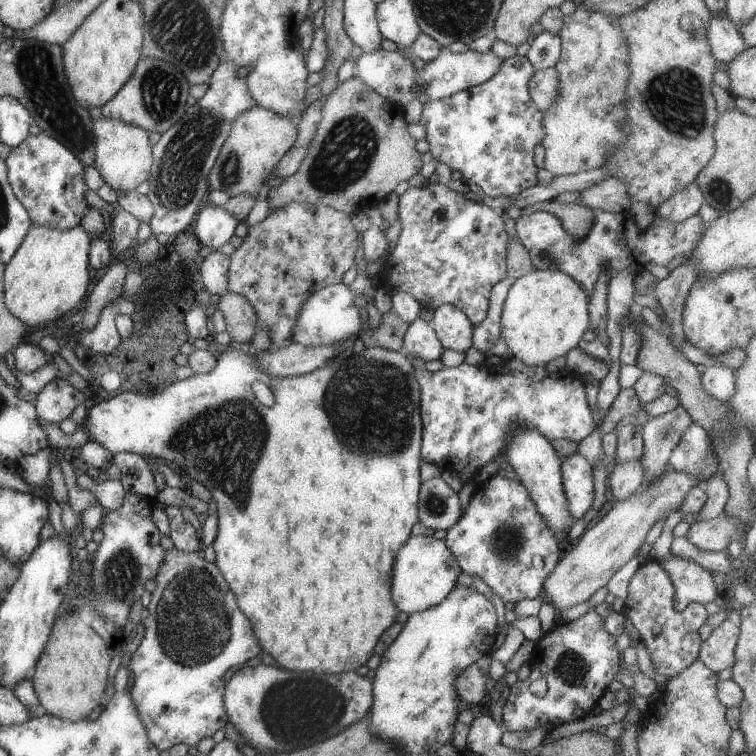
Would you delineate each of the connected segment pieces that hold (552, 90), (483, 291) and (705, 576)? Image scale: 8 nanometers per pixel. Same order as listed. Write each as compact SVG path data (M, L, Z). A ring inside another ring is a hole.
M554 67L536 70L531 75L528 82L528 93L537 110L546 112L546 108L556 99L557 87L557 71Z
M425 184L423 187L407 187L403 194L398 196L398 220L400 221L401 232L398 235L393 252L387 257L379 270L379 274L377 274L380 276L377 288L383 287L391 294L399 291L406 292L421 306L431 308L431 310L443 303L452 304L454 307L459 308L461 312L464 312L467 320L470 320L473 326L481 322L485 318L488 309L491 287L506 276L506 248L508 247L509 237L503 229L503 221L499 214L494 209L490 209L481 203L465 199L462 194L451 190L449 185Z
M665 556L660 562L667 572L674 587L674 607L677 610L688 607L691 603L705 605L718 602L717 588L711 573L700 568L691 560L675 556Z

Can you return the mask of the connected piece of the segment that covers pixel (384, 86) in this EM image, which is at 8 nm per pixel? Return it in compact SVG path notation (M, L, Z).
M379 49L369 54L362 53L353 66L354 76L391 104L403 107L416 98L416 69L399 51Z

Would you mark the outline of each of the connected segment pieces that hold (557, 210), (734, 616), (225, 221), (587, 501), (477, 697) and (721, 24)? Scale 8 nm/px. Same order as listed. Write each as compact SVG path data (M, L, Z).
M557 199L526 205L520 210L521 215L531 214L533 211L545 211L556 216L563 230L576 241L581 240L590 232L594 222L594 210L579 203L563 203Z
M735 605L725 620L701 642L697 657L709 670L717 674L725 668L732 668L737 638L739 635L739 612Z
M203 203L195 214L191 225L193 234L201 246L215 251L234 234L238 221L219 205Z
M579 453L561 459L561 484L568 511L575 520L582 518L593 500L591 463Z
M483 655L463 669L456 678L454 689L459 701L463 701L468 706L479 704L486 695L485 680L489 677L488 668L490 655Z
M711 13L706 30L706 39L710 51L716 60L728 63L747 47L736 26L725 14L719 16Z

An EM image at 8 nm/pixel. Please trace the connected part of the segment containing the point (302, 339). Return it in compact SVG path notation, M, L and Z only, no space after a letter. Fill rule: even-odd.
M343 283L329 285L315 291L304 301L292 327L291 340L304 347L335 345L351 336L357 338L363 325L359 319L359 308L353 304L354 294Z

